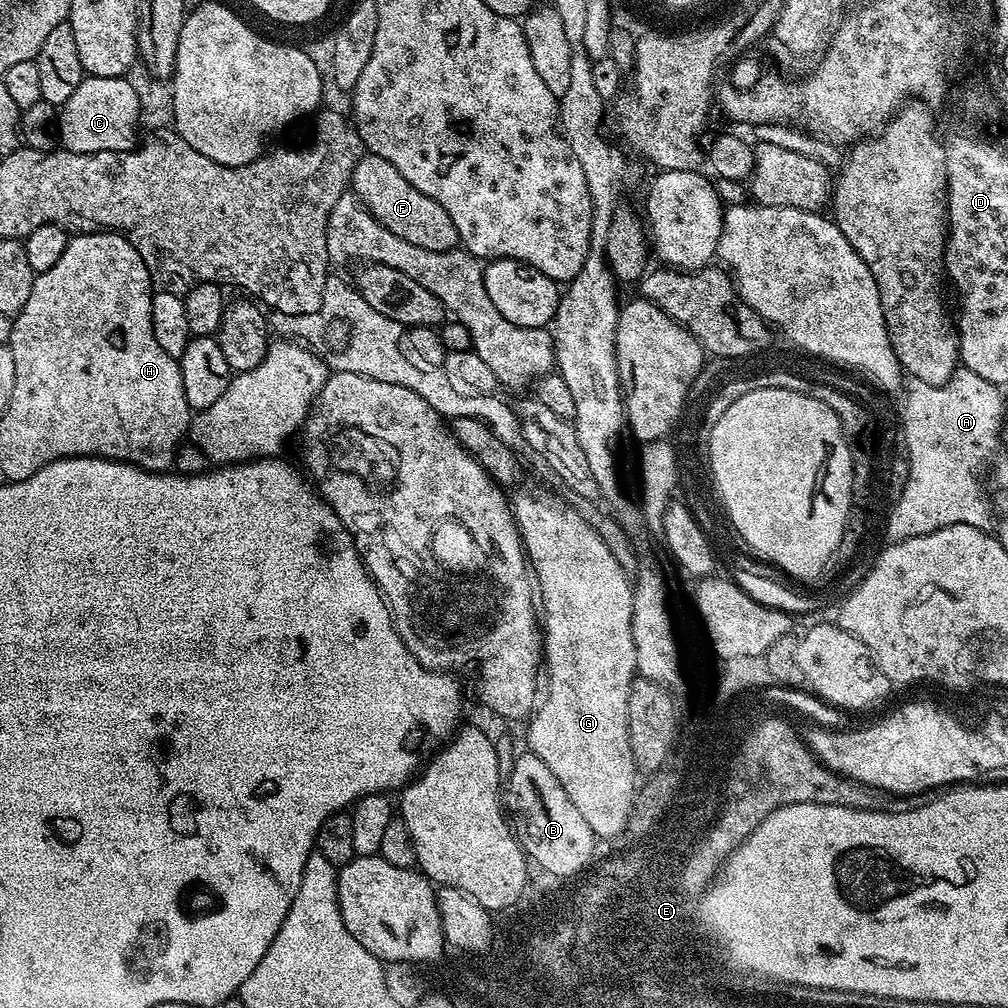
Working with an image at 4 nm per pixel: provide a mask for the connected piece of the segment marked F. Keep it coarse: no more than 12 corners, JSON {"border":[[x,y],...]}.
{"border":[[361,156],[351,191],[422,250],[460,244],[450,214],[386,158]]}

